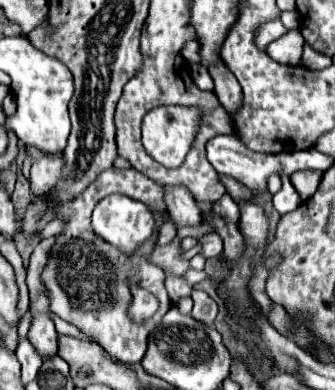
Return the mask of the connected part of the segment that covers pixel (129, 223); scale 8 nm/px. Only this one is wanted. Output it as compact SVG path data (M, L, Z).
M119 193L107 195L95 205L91 223L99 237L103 237L105 241L109 241L111 245L119 247L125 253L133 253L143 241L147 241L153 235L153 227L155 227L151 211L141 201L131 199L127 195L119 195Z

